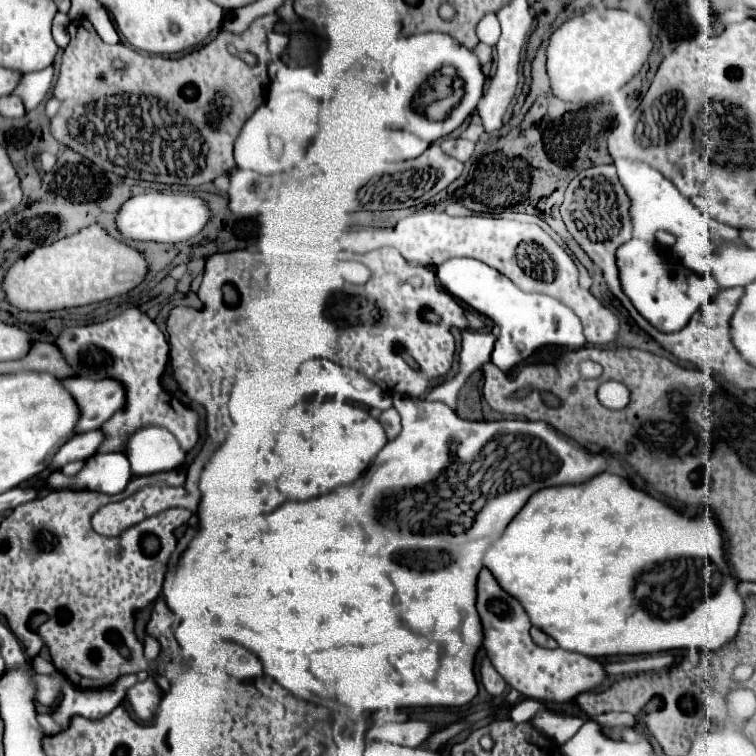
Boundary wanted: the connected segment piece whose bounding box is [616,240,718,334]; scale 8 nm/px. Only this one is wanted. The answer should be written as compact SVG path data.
M628 240L626 244L618 246L616 266L618 278L622 282L622 292L630 298L638 314L664 334L682 330L682 326L688 324L690 316L718 292L718 284L714 282L714 278L698 276L682 268L672 256L662 254L658 250L658 244L650 244L644 240Z

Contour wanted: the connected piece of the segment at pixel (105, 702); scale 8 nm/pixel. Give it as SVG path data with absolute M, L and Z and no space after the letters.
M134 674L122 676L116 680L116 684L100 688L100 690L84 690L74 686L70 680L62 678L62 700L60 704L52 710L54 722L68 726L70 718L84 716L88 720L98 720L104 718L104 714L110 714L126 696L126 690L134 686L138 678Z

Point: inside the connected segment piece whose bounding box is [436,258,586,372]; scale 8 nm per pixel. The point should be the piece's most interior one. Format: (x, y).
(527, 322)

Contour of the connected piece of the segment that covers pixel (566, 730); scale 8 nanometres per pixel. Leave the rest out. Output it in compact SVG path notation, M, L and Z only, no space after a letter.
M549 709L539 711L533 717L529 722L556 744L564 744L566 740L570 740L580 730L580 726L588 722L588 718L562 714Z

